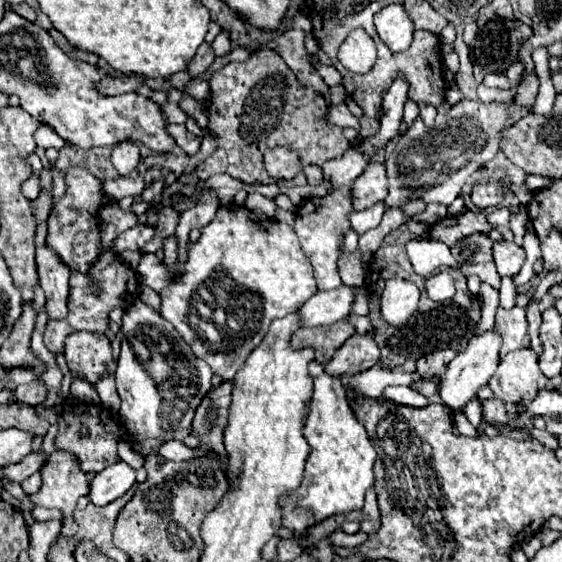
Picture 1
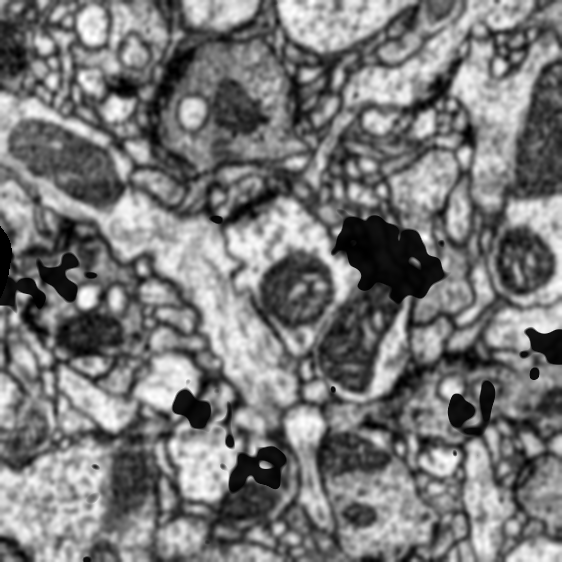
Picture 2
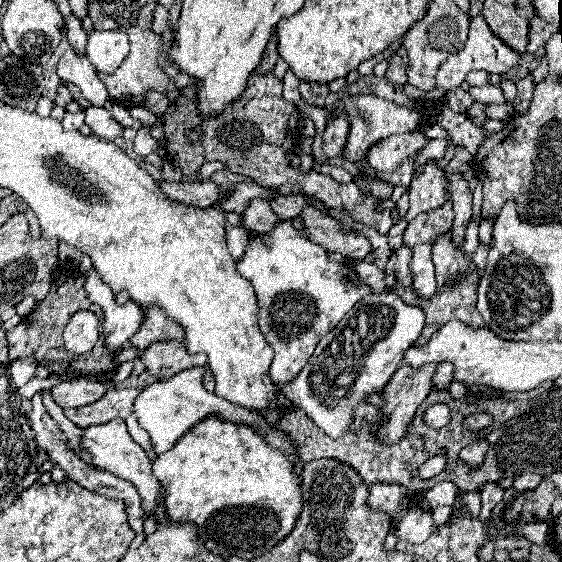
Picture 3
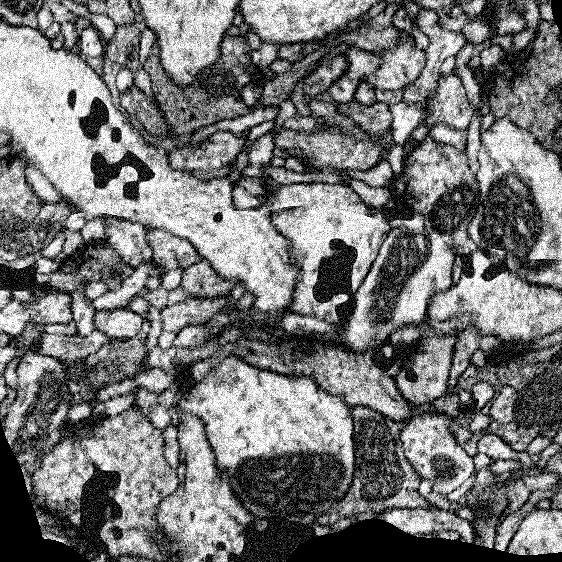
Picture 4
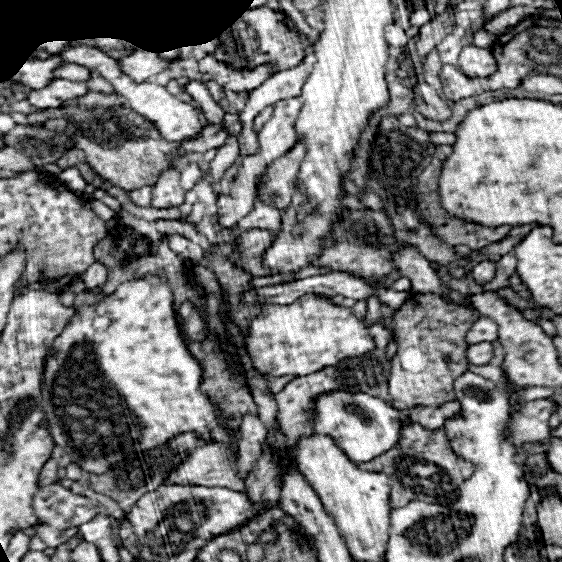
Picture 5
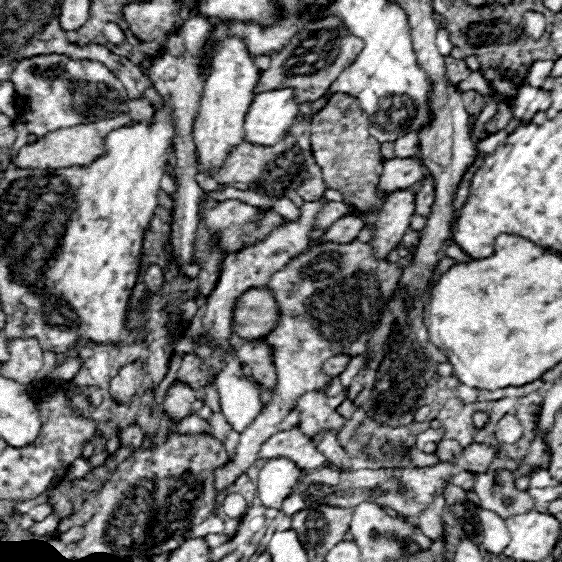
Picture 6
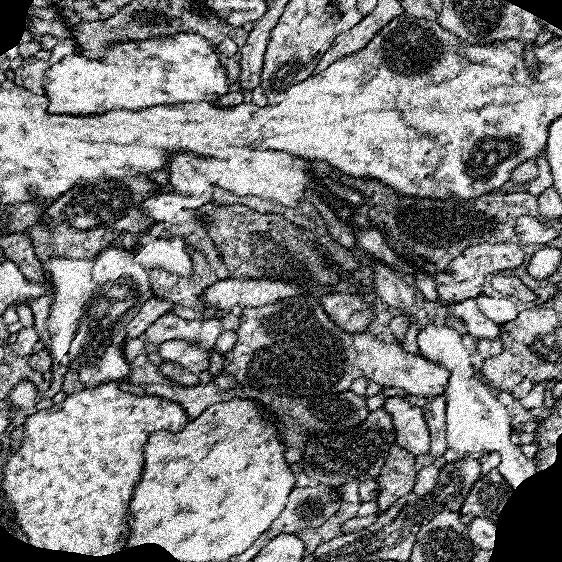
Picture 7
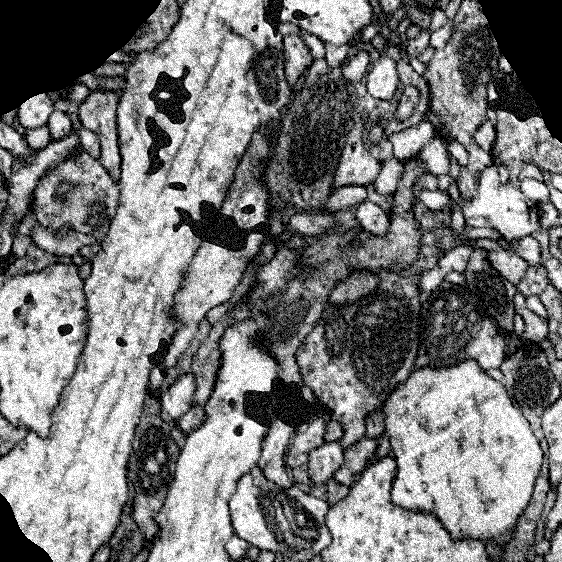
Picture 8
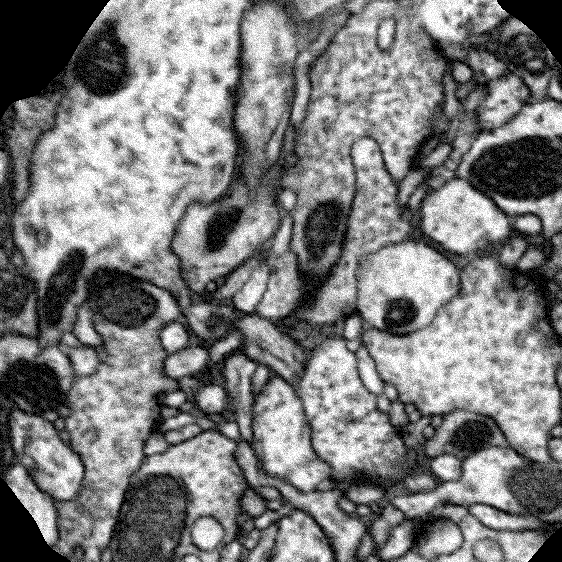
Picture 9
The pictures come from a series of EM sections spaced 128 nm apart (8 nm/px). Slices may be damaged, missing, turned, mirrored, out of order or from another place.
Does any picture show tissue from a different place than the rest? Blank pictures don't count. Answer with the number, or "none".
9

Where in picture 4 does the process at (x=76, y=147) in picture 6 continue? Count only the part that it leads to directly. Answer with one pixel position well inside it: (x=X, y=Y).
(x=425, y=380)

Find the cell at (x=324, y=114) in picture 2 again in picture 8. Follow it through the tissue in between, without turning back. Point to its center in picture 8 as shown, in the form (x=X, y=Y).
(x=361, y=453)

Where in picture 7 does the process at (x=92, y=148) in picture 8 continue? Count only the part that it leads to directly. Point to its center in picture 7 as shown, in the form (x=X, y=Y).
(x=366, y=3)

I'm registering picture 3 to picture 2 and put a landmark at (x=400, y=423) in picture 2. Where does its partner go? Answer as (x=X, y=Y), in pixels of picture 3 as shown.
(x=382, y=456)

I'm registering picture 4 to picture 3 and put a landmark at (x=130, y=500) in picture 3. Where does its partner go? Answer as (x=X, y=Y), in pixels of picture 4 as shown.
(x=166, y=435)

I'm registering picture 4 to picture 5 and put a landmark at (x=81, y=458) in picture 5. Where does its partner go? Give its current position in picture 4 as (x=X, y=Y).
(x=348, y=518)

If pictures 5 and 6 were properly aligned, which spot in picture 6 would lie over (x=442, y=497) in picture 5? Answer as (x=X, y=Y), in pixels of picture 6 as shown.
(x=317, y=36)

